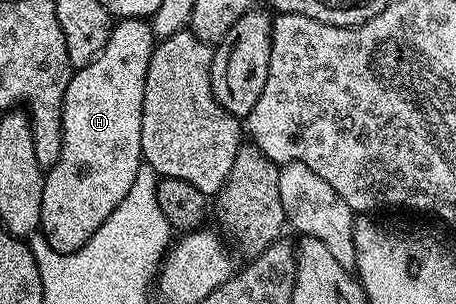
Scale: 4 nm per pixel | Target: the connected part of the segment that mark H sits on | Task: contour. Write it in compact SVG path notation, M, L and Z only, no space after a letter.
M125 18L116 21L112 25L111 35L103 51L88 66L75 70L71 75L69 84L65 88L65 100L63 101L63 143L61 144L61 156L57 160L57 164L53 164L46 171L43 179L41 220L39 221L41 232L47 237L47 243L59 254L68 254L74 250L80 250L91 239L93 232L97 232L97 228L101 228L101 224L105 224L105 220L109 220L113 208L117 208L117 204L121 204L121 200L125 196L129 196L129 188L133 184L133 176L137 176L140 166L144 165L143 149L141 148L141 116L143 115L143 101L145 100L145 76L149 68L151 53L155 50L156 45L157 39L151 30L150 21L141 18Z

